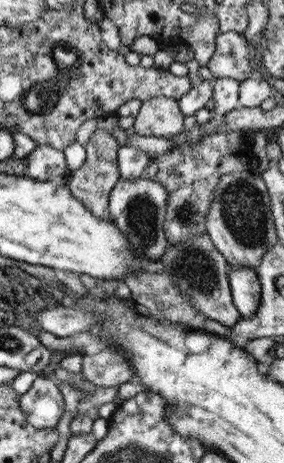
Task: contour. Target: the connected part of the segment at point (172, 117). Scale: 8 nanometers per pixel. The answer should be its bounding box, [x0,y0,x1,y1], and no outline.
[132,96,183,137]

